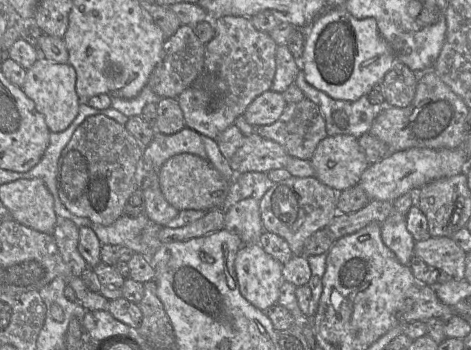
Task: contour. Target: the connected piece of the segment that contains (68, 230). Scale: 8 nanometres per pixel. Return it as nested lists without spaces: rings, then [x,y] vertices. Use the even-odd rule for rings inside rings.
[[[58,219],[52,235],[63,261],[70,267],[73,275],[80,277],[88,265],[78,251],[79,227],[71,220]]]

